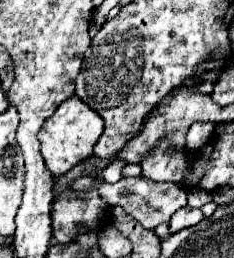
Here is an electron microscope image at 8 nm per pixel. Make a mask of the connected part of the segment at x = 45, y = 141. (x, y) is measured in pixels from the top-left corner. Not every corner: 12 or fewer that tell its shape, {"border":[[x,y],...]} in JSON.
{"border":[[77,96],[39,132],[53,176],[93,154],[103,120]]}

